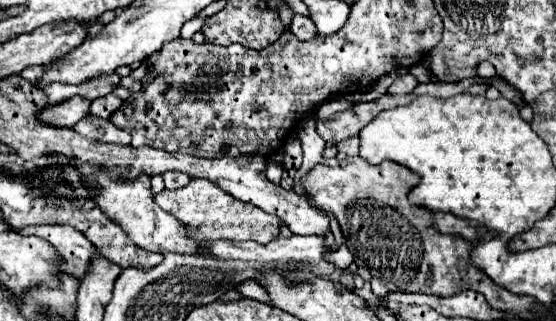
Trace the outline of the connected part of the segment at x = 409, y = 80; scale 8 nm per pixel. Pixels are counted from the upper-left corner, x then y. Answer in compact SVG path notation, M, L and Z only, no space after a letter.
M406 73L406 75L400 75L400 77L390 85L388 93L390 93L390 95L398 95L398 93L412 93L416 85L418 85L416 77L414 77L414 75L410 75L410 73Z

